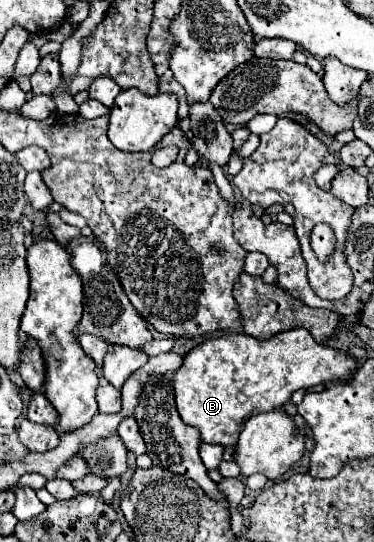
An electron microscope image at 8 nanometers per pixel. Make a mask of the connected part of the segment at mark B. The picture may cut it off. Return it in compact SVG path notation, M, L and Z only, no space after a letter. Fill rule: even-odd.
M290 329L266 341L258 341L244 333L230 333L224 337L208 339L184 355L184 363L174 377L176 409L188 425L200 429L200 439L204 443L216 443L226 447L236 443L248 417L282 407L298 389L310 389L328 381L350 381L354 373L356 359L352 355L316 343L306 329Z

